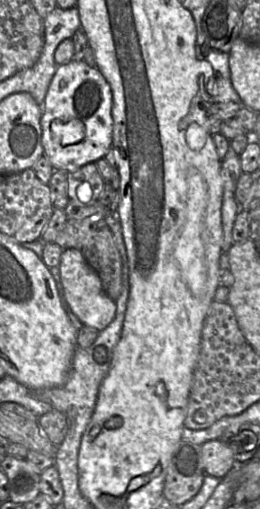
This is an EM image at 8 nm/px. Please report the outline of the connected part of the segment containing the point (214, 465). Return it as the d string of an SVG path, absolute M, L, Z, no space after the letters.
M209 440L201 445L201 458L205 474L224 478L235 466L230 446L221 440Z

